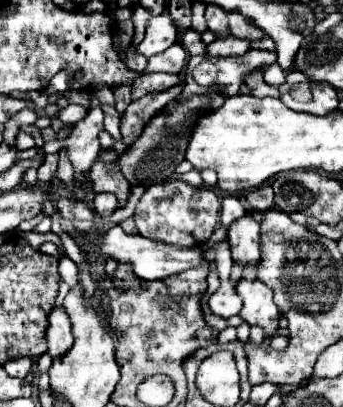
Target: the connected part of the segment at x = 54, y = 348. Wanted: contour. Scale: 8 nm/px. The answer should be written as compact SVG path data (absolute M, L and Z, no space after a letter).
M58 307L50 313L48 319L50 319L50 325L48 325L48 331L46 331L46 337L48 337L48 355L52 359L58 359L72 345L70 319L68 319L66 311L58 309Z

